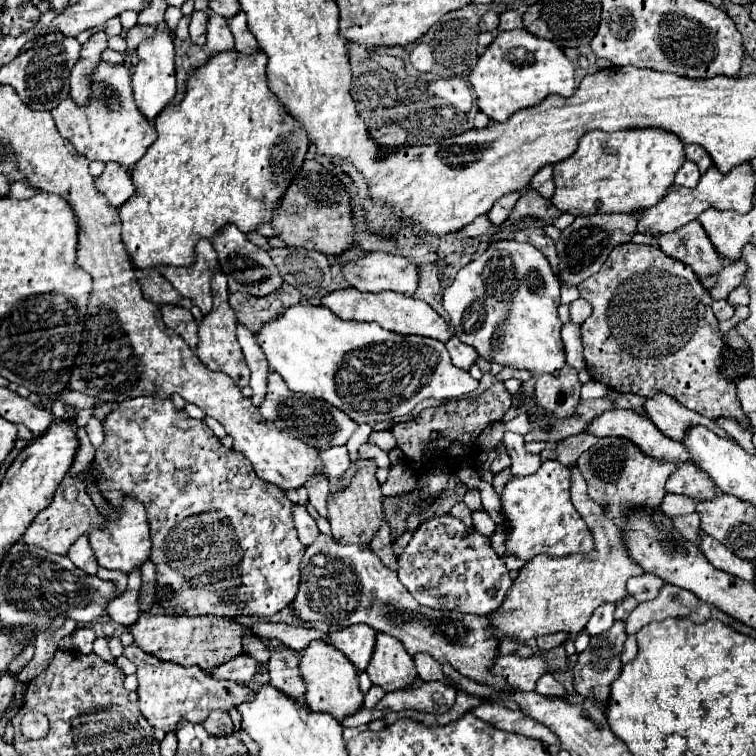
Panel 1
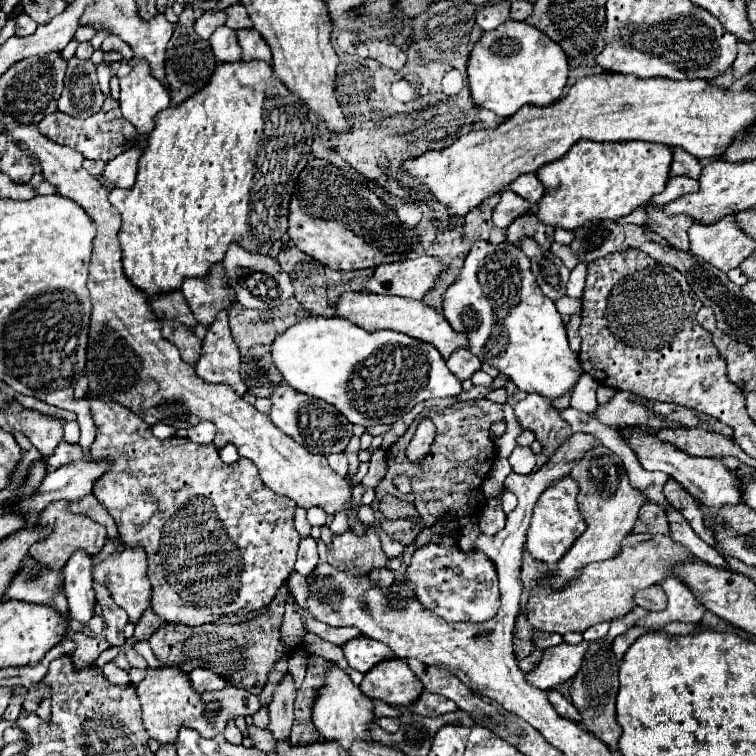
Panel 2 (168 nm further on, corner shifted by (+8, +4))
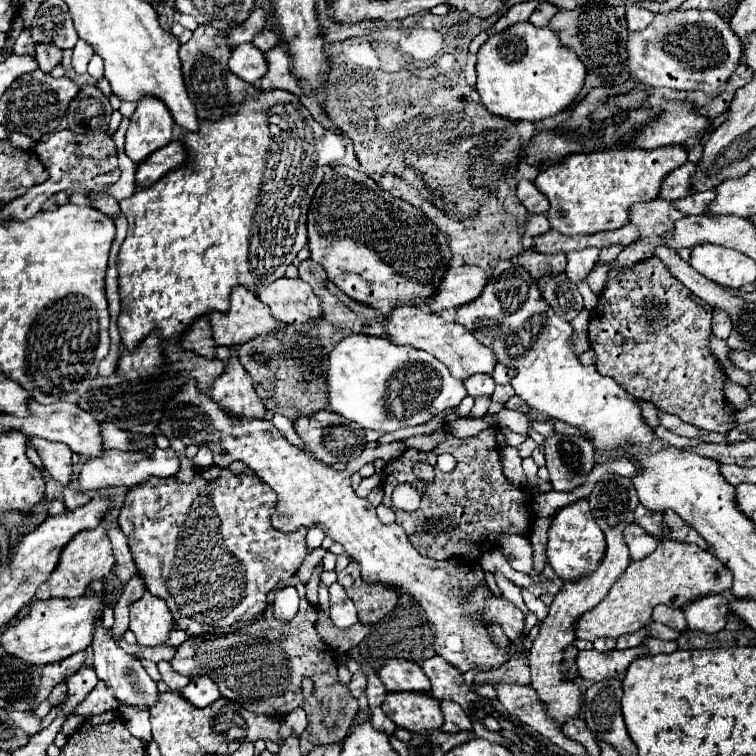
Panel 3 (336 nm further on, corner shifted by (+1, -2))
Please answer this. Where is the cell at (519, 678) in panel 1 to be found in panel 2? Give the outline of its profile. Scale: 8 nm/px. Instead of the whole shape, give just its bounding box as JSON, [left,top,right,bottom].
[526,643,588,689]

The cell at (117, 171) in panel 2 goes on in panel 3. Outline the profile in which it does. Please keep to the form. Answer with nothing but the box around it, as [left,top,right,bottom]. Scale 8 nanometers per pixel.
[135,141,187,187]

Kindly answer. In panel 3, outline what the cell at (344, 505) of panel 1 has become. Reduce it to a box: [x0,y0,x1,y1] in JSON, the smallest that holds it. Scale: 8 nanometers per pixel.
[337,561,397,625]

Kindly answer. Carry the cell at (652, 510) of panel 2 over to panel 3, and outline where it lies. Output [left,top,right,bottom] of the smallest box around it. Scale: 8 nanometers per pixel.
[623,525,659,561]

